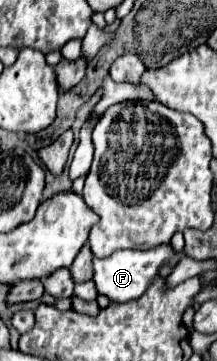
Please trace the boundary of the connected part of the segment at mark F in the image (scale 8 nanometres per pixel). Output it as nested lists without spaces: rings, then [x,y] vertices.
[[[169,244],[151,248],[151,250],[117,250],[113,252],[109,258],[95,258],[93,260],[93,282],[97,288],[99,296],[107,296],[111,302],[129,302],[129,300],[137,300],[147,286],[151,284],[151,280],[159,274],[159,268],[163,262],[167,262],[171,256],[175,256],[173,248]]]

